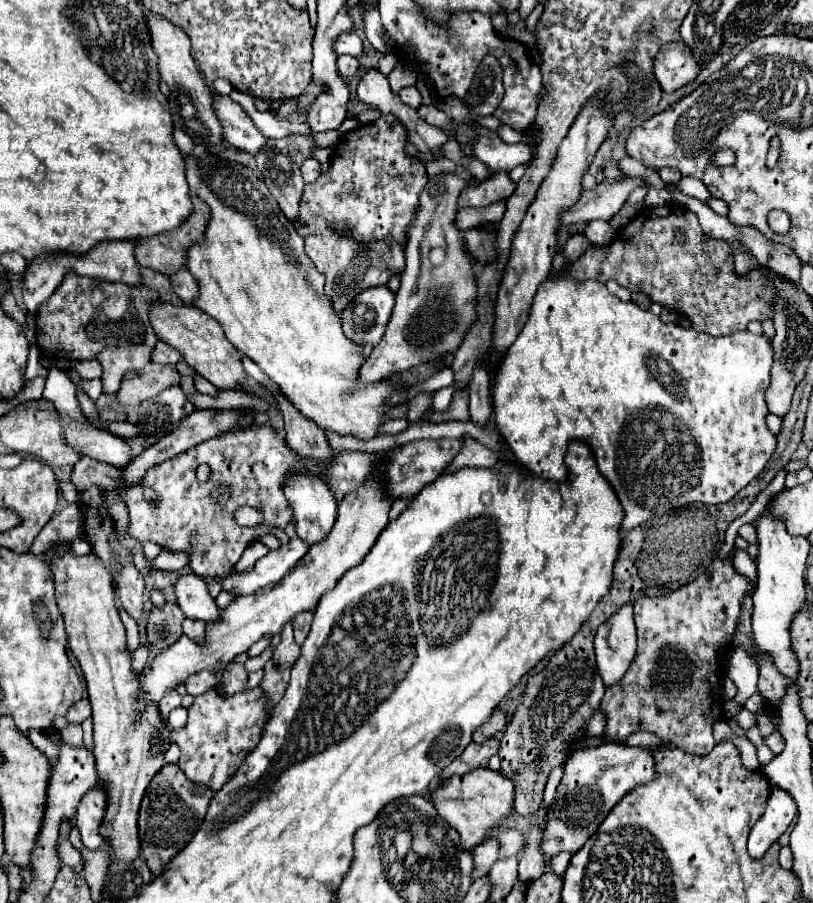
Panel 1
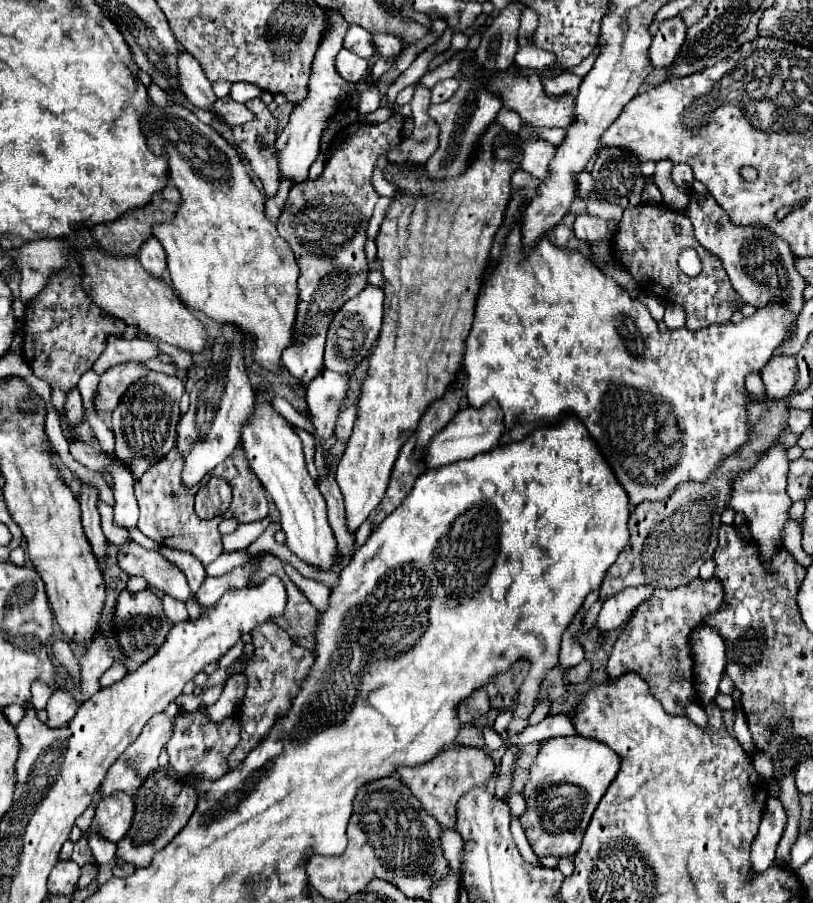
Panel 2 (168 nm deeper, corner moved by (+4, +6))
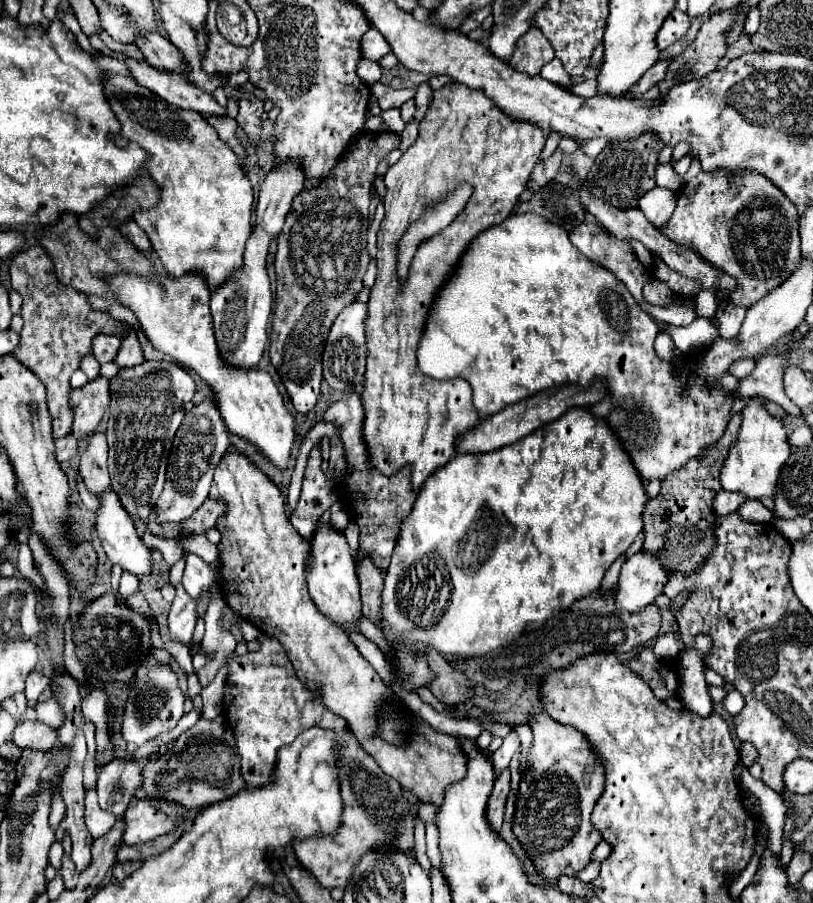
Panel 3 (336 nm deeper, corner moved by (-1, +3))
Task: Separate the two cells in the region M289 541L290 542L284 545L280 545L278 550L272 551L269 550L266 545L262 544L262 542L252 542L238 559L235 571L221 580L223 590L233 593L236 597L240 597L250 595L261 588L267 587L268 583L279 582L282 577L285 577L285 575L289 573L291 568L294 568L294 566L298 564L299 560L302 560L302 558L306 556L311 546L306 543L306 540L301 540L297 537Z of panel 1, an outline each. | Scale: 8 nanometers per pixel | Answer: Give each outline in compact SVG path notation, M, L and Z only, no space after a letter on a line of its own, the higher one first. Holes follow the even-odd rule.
M297 537L290 542L280 545L278 550L272 550L266 556L260 558L253 567L245 572L233 571L229 576L221 580L223 590L233 593L236 597L250 595L261 588L267 587L268 583L279 582L285 577L291 568L298 564L310 550L310 544L306 540Z
M252 542L238 559L235 571L240 573L245 572L249 567L253 567L253 564L256 564L260 558L266 556L270 551L271 550L269 550L266 545L262 544L262 542Z

